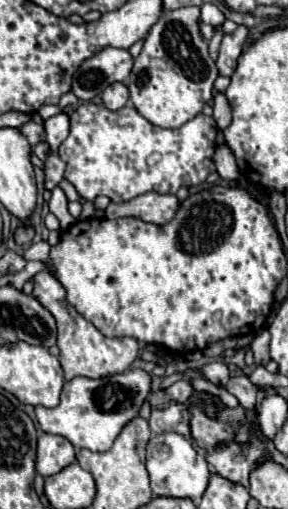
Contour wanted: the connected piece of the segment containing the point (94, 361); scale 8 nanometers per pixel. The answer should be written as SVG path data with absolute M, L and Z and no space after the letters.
M47 271L37 273L33 279L35 279L33 295L57 319L57 329L59 329L57 345L61 349L59 361L61 361L61 367L65 371L67 381L73 379L73 377L79 377L79 375L99 379L99 377L123 373L123 371L127 371L131 367L131 363L139 357L139 343L133 337L105 337L81 313L77 313L77 309L71 303L67 303L65 289L61 287L61 283L51 273L47 273Z

